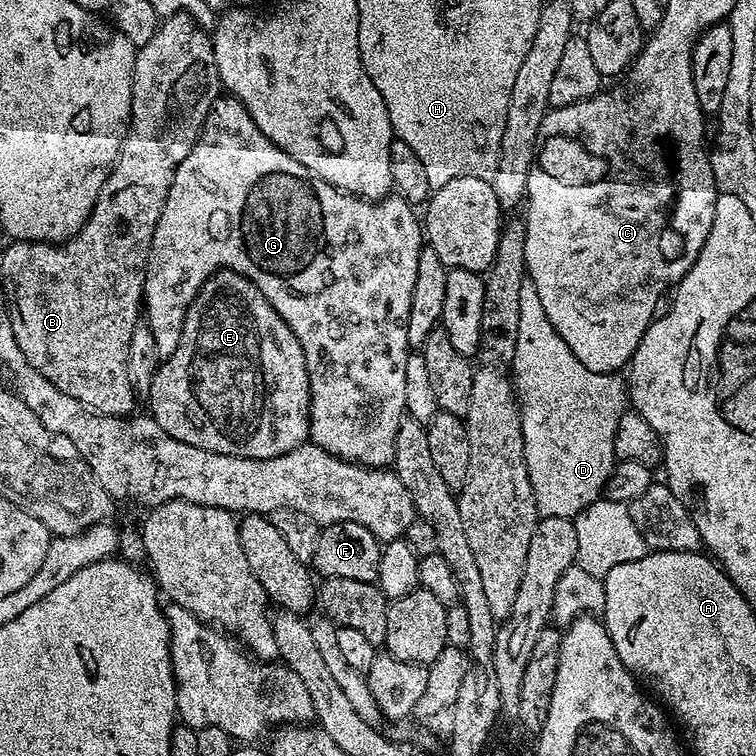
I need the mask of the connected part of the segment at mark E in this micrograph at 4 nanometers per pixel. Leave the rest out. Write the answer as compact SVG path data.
M218 271L201 286L200 293L188 307L178 346L174 350L174 354L167 356L157 368L154 378L150 382L150 390L146 393L146 400L148 400L149 408L147 411L152 419L158 422L158 426L162 426L162 430L166 430L166 434L170 434L170 438L178 438L178 442L186 442L186 446L198 446L198 450L210 450L214 454L230 454L242 458L278 458L278 454L286 454L290 450L299 448L309 439L308 407L312 401L312 395L302 346L298 342L298 338L294 338L290 326L286 326L286 322L282 322L282 318L274 310L274 306L270 306L270 302L266 302L266 298L258 290L258 286L237 272Z

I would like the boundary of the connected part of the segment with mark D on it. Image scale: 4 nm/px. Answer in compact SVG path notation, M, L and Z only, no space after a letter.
M525 278L522 282L519 302L522 319L518 322L516 350L510 356L510 372L520 402L526 470L530 474L530 486L534 486L536 511L541 517L574 518L601 499L612 467L618 462L614 454L614 433L618 431L618 418L622 418L629 407L630 397L619 375L595 372L574 358L574 350L570 350L570 346L562 342L562 334L550 326L550 318L546 318L532 280Z

